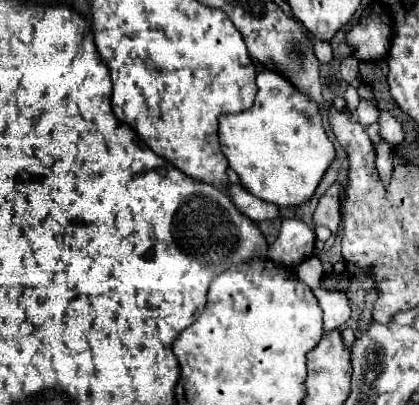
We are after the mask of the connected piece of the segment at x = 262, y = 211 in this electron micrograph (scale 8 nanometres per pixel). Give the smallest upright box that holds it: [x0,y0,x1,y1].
[229,185,281,223]

